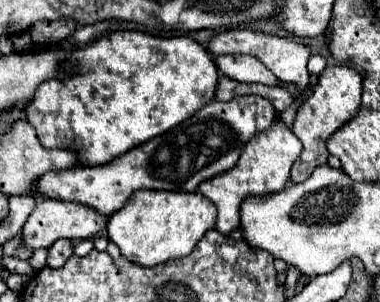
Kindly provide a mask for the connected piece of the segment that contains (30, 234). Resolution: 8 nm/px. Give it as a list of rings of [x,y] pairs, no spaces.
[[[41,199],[35,211],[23,225],[23,243],[31,249],[51,247],[57,239],[93,239],[99,231],[107,229],[109,217],[99,215],[93,207],[83,203],[69,203],[59,199]]]

